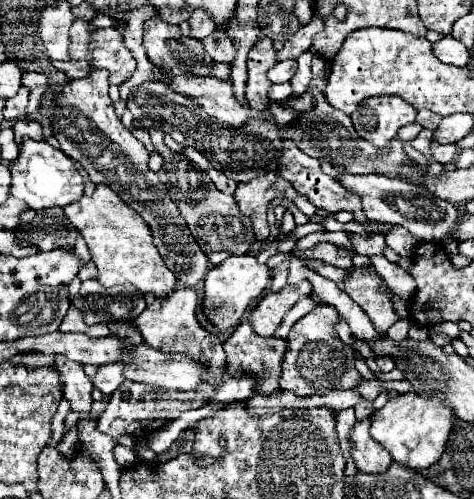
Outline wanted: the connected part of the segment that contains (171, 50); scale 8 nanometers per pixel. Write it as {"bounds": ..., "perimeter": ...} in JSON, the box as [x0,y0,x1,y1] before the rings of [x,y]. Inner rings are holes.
{"bounds":[143,16,215,76],"perimeter":[[[159,16],[149,18],[143,26],[143,44],[147,48],[149,60],[155,66],[167,72],[179,68],[193,76],[209,76],[213,72],[215,60],[205,52],[201,42],[181,36],[179,26],[165,24],[159,20]]]}

